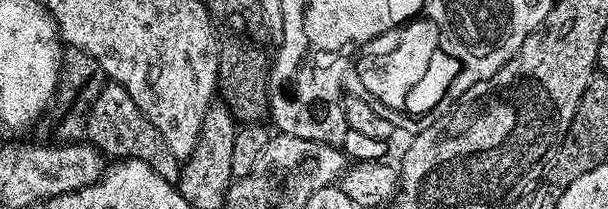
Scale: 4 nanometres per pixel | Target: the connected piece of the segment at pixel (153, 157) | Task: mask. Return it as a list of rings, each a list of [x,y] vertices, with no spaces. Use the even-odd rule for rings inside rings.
[[[104,84],[101,95],[97,95],[97,103],[93,103],[87,116],[85,137],[108,158],[149,163],[149,167],[153,167],[153,171],[157,171],[161,179],[172,183],[179,180],[181,163],[175,158],[173,151],[165,147],[165,139],[161,139],[161,131],[157,131],[157,127],[153,127],[153,123],[149,123],[145,115],[141,115],[137,103],[129,99],[129,93],[120,85]]]

